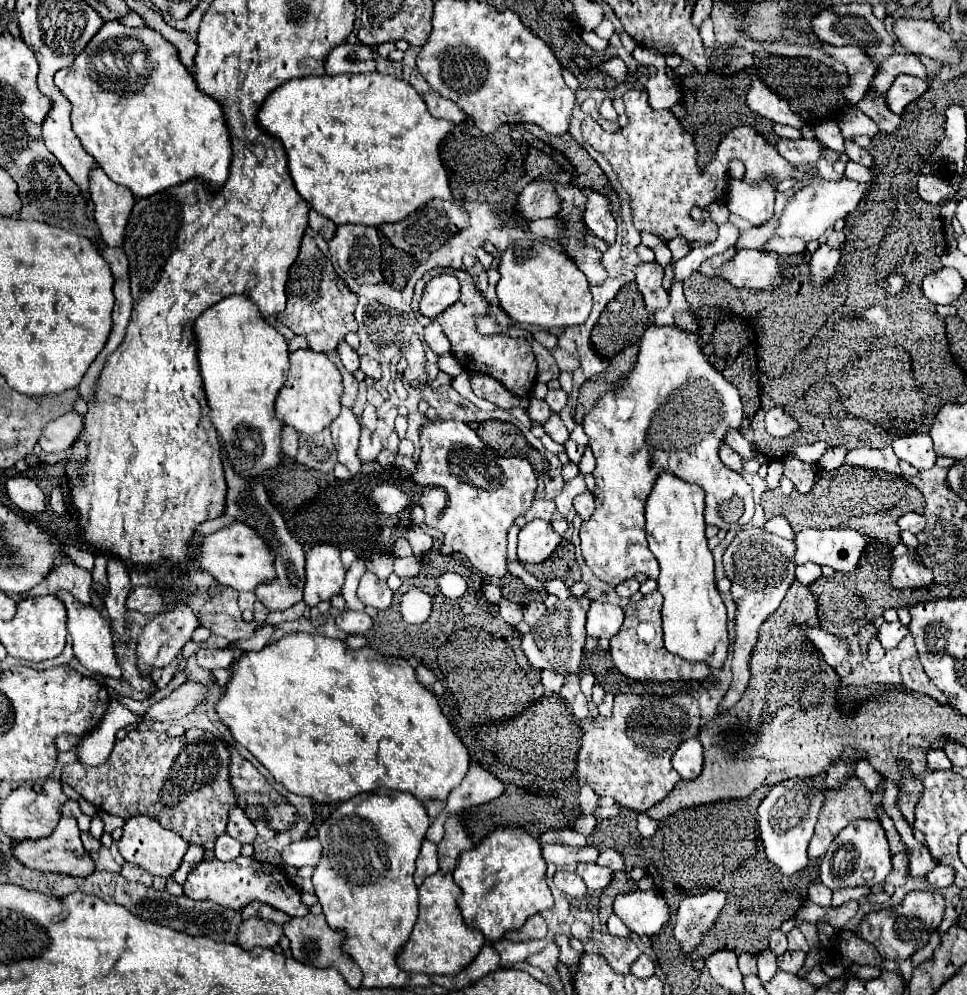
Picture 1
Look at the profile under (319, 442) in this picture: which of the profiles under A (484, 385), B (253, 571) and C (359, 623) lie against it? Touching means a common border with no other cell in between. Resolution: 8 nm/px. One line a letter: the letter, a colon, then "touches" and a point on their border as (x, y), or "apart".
A: apart
B: apart
C: apart

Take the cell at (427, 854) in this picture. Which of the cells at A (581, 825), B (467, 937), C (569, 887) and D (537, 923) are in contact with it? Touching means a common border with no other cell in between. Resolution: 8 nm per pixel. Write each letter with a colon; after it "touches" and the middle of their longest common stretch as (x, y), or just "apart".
A: apart
B: touches (428, 876)
C: apart
D: apart

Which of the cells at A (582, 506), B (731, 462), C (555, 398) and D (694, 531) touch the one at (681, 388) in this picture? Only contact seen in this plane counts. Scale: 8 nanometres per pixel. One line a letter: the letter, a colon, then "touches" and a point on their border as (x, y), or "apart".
A: touches (594, 506)
B: touches (722, 460)
C: apart
D: touches (645, 515)

